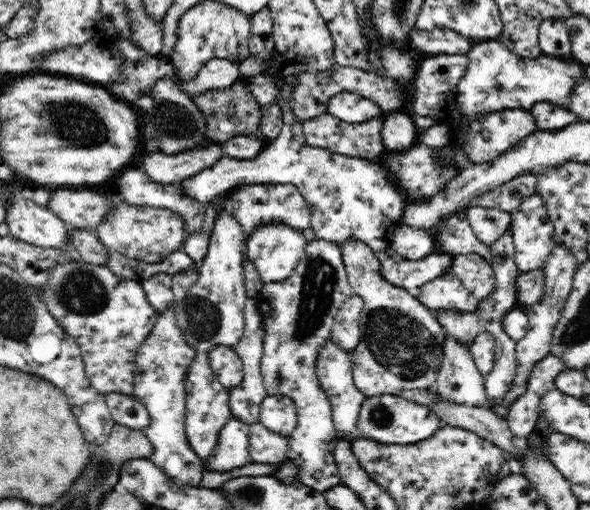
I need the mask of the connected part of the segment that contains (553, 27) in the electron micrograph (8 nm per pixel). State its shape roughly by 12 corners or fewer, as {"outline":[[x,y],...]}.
{"outline":[[561,19],[540,25],[544,55],[571,55],[570,33]]}

